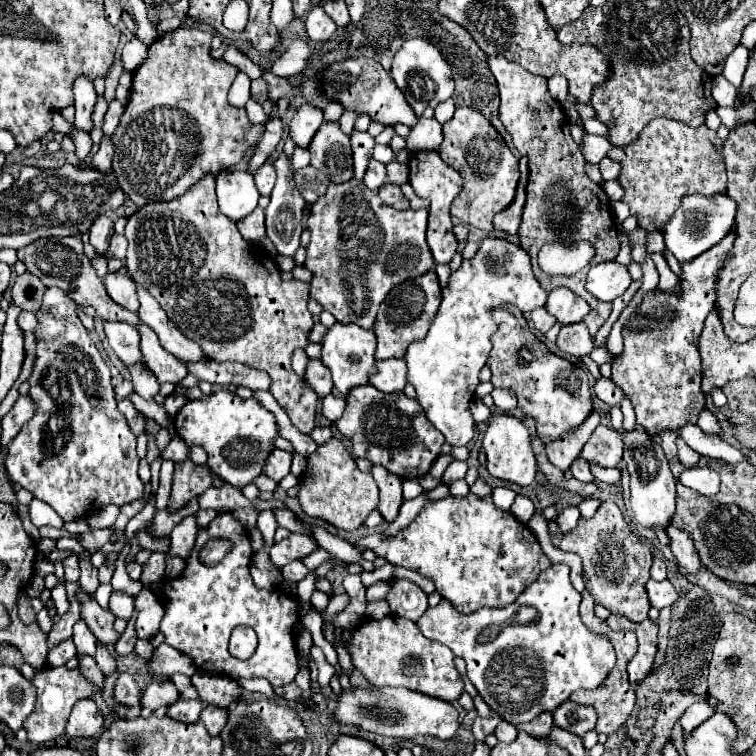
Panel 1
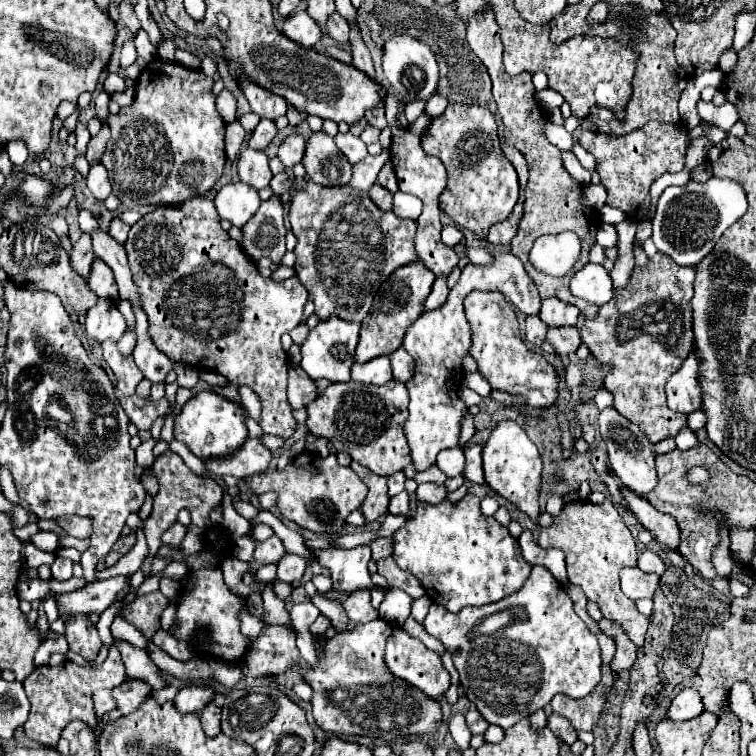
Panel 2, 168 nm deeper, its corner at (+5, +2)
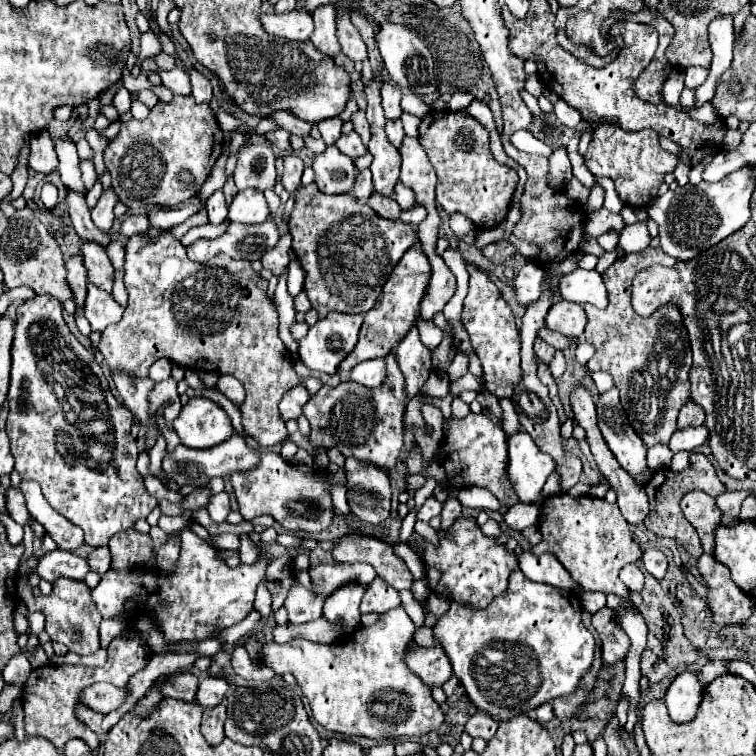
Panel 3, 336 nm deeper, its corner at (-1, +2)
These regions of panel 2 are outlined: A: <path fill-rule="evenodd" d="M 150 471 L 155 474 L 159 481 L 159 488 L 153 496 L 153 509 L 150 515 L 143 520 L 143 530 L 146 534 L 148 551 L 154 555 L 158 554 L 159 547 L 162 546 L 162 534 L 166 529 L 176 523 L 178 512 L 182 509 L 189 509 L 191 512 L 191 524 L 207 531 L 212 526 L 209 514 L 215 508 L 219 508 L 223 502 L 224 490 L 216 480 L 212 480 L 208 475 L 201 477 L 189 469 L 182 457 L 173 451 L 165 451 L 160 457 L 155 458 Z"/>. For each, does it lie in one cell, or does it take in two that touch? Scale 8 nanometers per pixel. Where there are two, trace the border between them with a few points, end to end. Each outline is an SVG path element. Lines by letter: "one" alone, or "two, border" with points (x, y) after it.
A: one

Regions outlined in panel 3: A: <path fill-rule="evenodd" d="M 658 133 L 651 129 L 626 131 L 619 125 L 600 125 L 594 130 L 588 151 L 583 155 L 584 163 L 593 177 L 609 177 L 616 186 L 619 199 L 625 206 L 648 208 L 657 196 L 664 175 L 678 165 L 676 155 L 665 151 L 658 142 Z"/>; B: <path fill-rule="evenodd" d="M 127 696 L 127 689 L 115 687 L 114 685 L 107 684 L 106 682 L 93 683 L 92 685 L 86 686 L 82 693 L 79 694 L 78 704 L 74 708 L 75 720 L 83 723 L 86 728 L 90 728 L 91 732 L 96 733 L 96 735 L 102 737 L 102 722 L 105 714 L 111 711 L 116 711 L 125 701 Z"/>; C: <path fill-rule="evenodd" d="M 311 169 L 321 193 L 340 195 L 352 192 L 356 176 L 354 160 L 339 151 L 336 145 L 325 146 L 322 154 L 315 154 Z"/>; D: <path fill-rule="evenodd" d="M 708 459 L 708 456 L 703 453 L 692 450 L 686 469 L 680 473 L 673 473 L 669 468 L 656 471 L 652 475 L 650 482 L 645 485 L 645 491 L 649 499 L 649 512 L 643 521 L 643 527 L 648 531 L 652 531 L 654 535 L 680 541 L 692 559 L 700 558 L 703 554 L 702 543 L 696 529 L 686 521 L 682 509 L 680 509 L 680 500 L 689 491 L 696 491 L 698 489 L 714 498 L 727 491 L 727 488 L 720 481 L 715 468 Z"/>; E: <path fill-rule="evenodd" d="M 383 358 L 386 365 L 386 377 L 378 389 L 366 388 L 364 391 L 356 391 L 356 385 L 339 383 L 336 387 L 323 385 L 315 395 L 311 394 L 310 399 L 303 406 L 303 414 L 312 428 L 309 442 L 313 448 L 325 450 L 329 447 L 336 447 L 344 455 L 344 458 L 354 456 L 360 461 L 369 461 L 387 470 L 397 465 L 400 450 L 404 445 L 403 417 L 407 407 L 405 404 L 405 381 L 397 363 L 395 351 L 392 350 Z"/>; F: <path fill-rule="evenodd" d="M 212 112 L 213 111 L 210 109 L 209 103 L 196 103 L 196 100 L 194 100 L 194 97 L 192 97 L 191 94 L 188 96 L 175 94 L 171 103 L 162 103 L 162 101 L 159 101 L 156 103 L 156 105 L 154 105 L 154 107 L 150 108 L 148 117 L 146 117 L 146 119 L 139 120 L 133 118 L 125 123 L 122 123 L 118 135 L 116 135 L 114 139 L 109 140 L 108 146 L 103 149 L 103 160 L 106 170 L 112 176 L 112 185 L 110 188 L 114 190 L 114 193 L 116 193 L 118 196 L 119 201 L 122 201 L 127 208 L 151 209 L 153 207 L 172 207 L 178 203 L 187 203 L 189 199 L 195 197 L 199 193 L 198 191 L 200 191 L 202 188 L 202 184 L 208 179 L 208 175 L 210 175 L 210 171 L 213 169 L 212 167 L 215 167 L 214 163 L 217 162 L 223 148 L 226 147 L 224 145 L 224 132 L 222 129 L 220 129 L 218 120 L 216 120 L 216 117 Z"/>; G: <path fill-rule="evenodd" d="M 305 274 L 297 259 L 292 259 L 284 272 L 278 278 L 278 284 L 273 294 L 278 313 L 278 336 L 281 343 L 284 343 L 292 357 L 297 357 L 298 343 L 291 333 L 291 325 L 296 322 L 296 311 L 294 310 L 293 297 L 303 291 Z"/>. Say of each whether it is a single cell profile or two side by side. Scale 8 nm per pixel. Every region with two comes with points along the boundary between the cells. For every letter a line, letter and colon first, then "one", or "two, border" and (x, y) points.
A: one
B: two, border (79, 706), (84, 704), (88, 708), (104, 714)
C: one
D: one
E: one
F: one
G: two, border (287, 272), (286, 290), (292, 297)

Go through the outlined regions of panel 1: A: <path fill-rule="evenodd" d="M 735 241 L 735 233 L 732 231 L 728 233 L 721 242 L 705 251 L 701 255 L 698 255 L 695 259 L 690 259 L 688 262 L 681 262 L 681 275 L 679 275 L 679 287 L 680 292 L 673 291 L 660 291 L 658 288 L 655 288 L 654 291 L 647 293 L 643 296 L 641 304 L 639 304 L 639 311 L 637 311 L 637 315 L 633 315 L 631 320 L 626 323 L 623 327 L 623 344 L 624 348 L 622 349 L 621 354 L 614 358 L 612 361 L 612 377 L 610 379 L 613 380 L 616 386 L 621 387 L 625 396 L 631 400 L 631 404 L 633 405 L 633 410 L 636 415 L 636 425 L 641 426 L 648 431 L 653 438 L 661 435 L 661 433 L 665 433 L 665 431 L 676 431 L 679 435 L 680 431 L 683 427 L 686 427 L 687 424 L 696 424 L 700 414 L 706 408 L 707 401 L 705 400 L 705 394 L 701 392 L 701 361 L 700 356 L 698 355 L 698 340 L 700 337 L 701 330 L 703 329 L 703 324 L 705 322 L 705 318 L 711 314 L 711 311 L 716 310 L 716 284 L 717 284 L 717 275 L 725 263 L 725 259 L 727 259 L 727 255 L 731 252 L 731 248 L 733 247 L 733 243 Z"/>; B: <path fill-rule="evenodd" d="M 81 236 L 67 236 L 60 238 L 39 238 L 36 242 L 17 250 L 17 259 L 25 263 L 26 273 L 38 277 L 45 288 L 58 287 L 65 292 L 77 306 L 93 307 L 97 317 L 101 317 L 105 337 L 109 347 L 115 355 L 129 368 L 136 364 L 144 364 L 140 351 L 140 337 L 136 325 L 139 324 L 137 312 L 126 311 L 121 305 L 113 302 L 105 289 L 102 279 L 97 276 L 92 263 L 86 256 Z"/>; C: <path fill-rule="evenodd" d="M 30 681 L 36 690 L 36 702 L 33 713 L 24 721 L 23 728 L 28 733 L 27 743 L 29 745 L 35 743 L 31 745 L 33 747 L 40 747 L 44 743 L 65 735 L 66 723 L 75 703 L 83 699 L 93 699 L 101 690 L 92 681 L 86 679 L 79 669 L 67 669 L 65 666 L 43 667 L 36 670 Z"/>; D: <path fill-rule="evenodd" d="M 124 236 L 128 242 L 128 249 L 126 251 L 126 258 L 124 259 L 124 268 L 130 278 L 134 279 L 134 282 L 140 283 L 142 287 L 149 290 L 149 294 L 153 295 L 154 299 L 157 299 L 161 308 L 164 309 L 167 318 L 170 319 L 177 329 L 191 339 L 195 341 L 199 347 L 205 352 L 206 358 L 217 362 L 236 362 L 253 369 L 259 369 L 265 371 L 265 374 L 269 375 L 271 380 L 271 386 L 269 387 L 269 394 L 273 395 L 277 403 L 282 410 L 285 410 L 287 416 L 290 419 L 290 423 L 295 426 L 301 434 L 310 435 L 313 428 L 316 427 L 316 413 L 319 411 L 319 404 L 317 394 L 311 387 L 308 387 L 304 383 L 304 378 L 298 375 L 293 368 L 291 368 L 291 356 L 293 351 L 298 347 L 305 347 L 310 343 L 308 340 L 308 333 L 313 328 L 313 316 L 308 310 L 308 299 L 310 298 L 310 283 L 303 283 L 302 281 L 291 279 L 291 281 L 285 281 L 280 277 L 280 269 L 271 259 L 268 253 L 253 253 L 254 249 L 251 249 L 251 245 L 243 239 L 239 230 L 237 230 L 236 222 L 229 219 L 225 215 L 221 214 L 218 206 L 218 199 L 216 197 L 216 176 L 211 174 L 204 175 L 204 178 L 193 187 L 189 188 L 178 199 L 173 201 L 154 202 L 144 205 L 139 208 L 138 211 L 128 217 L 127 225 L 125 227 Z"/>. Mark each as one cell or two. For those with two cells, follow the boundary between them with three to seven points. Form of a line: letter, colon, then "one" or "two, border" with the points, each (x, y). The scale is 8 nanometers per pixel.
A: one
B: two, border (105, 321), (121, 320), (135, 326)
C: one
D: one

